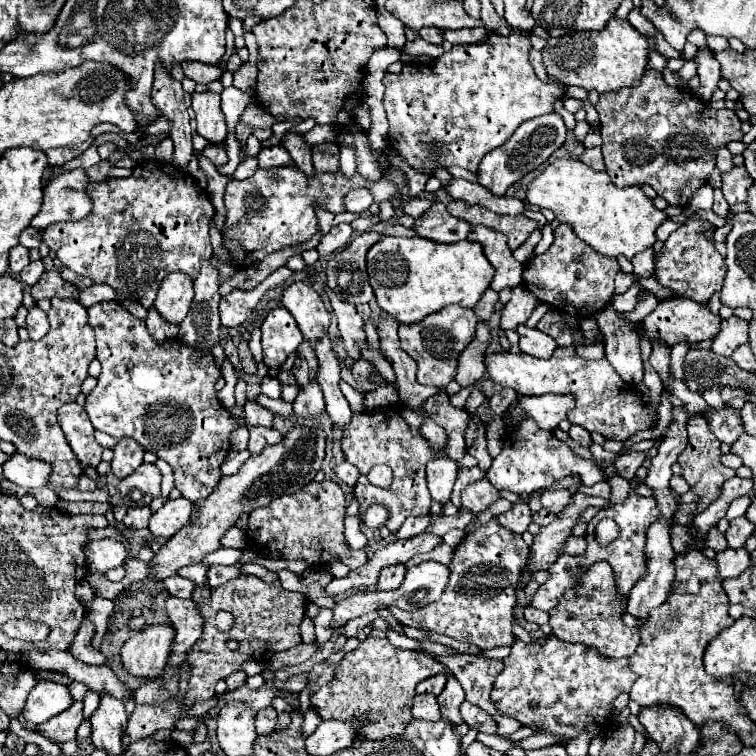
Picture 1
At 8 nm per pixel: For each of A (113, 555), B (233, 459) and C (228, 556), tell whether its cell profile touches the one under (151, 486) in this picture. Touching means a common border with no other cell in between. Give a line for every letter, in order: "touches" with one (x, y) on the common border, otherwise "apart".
A: apart
B: apart
C: apart

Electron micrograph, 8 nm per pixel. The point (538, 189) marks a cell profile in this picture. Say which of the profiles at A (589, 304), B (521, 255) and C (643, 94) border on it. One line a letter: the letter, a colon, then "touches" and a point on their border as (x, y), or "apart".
A: touches (587, 243)
B: apart
C: touches (617, 185)

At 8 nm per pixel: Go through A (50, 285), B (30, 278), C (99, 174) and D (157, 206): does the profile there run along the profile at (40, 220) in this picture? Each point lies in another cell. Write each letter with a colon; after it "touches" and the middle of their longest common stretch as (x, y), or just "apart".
A: apart
B: apart
C: touches (88, 176)
D: touches (75, 220)

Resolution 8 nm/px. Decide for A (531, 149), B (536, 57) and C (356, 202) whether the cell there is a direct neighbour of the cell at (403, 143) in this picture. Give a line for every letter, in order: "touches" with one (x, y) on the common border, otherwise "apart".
A: touches (506, 139)
B: touches (537, 75)
C: apart

